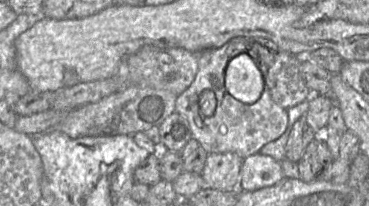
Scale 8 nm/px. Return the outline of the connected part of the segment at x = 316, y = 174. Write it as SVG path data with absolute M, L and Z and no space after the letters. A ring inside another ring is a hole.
M321 134L307 146L297 163L299 179L307 183L322 180L333 161L334 158Z

